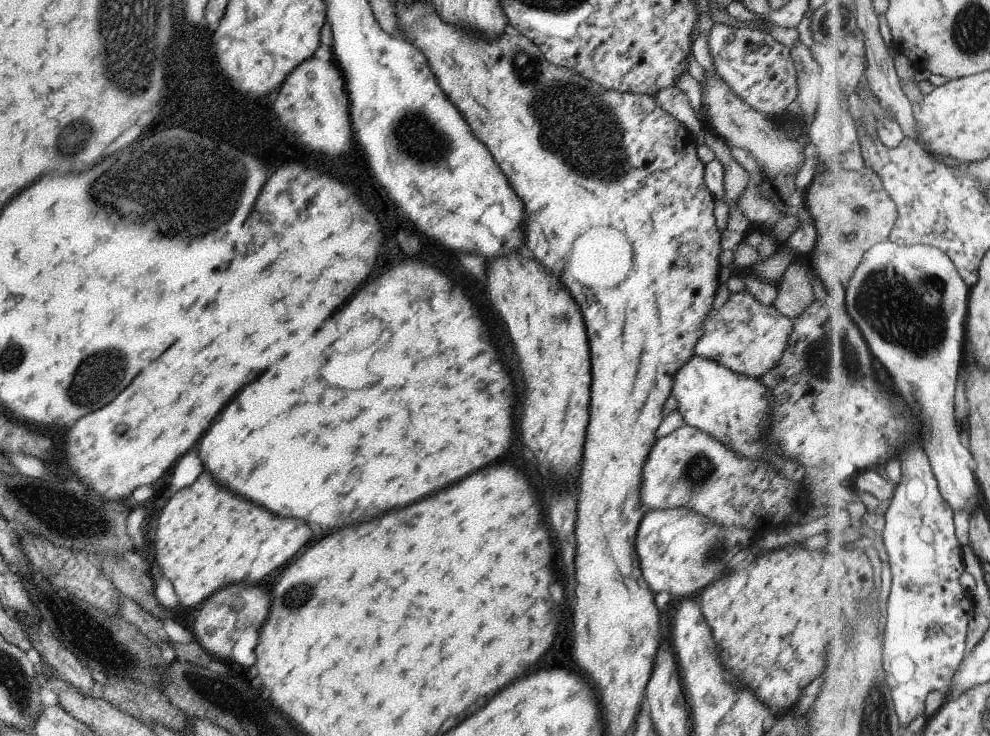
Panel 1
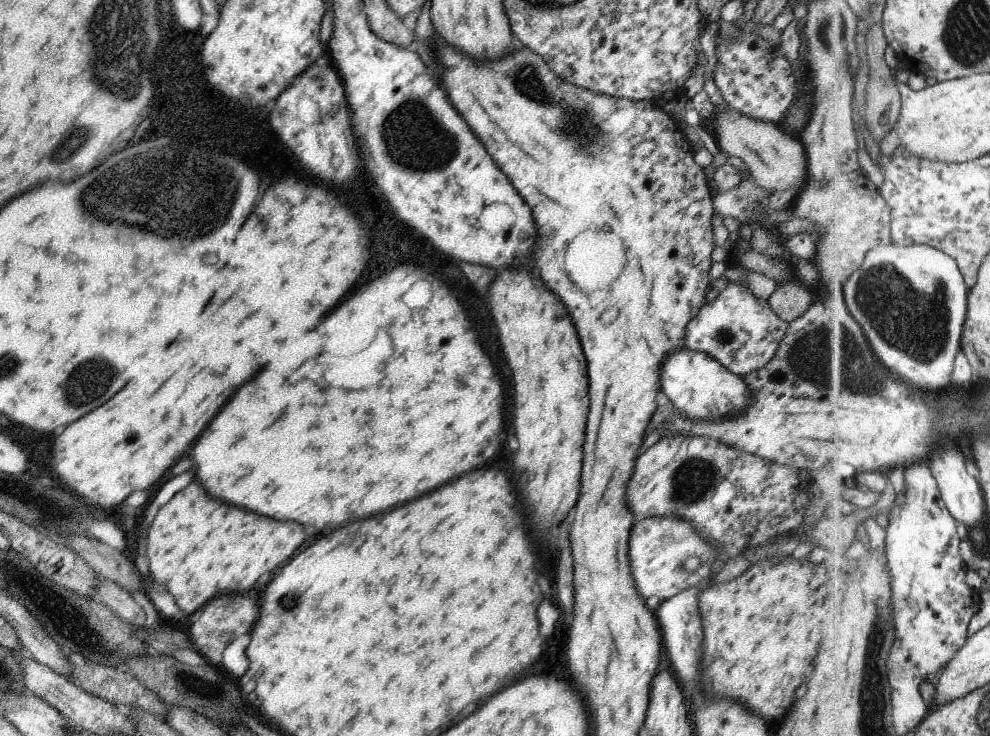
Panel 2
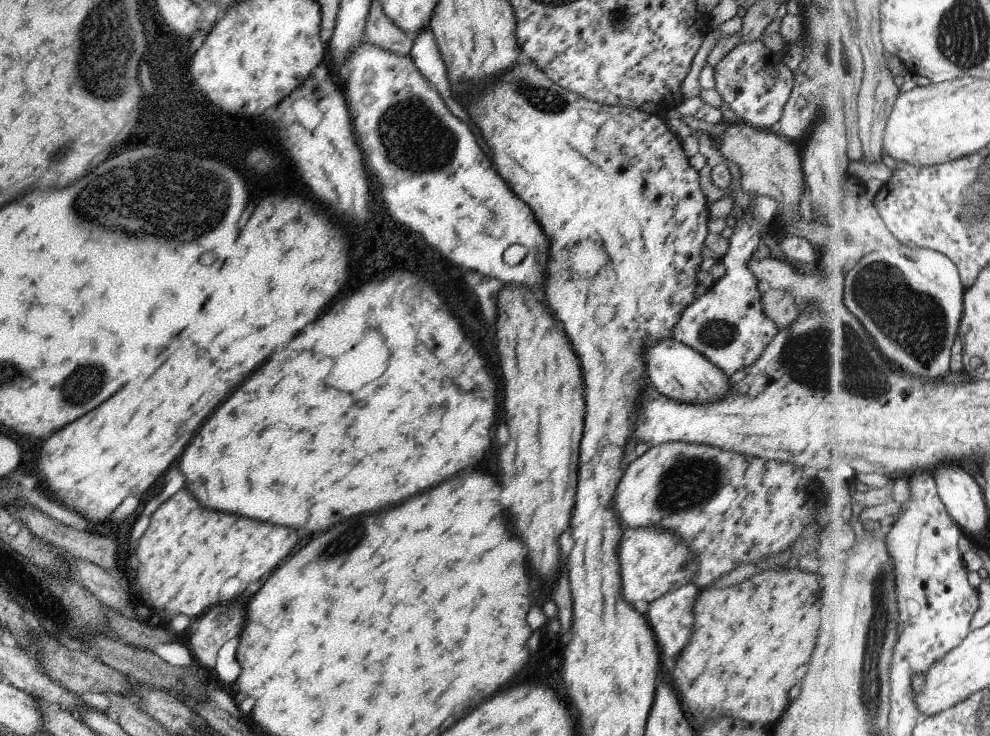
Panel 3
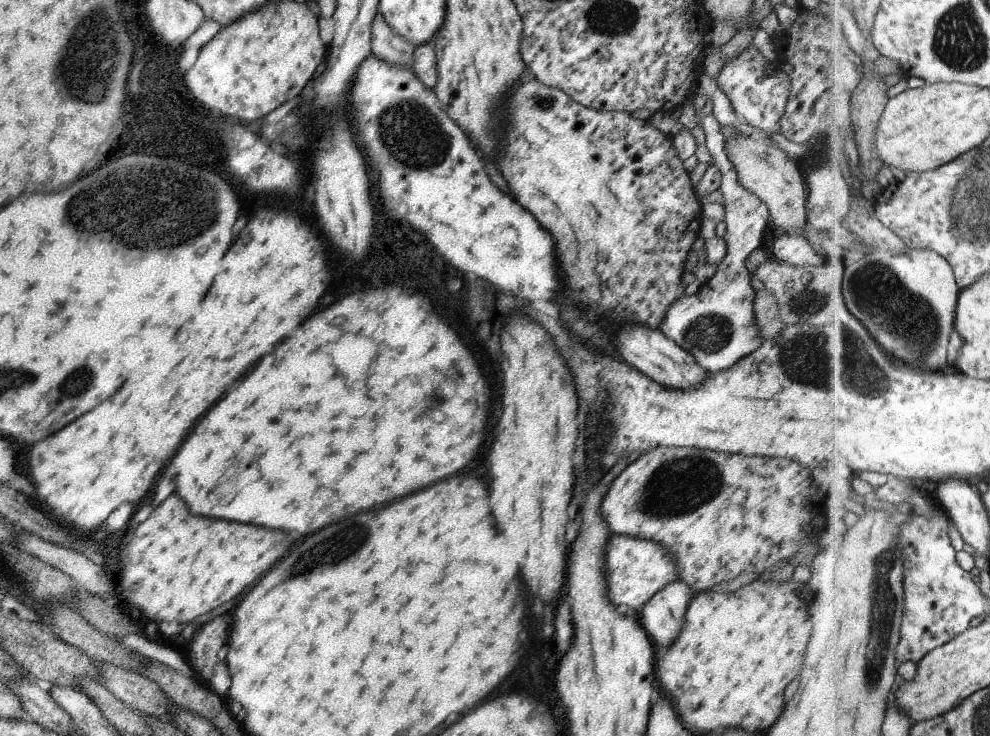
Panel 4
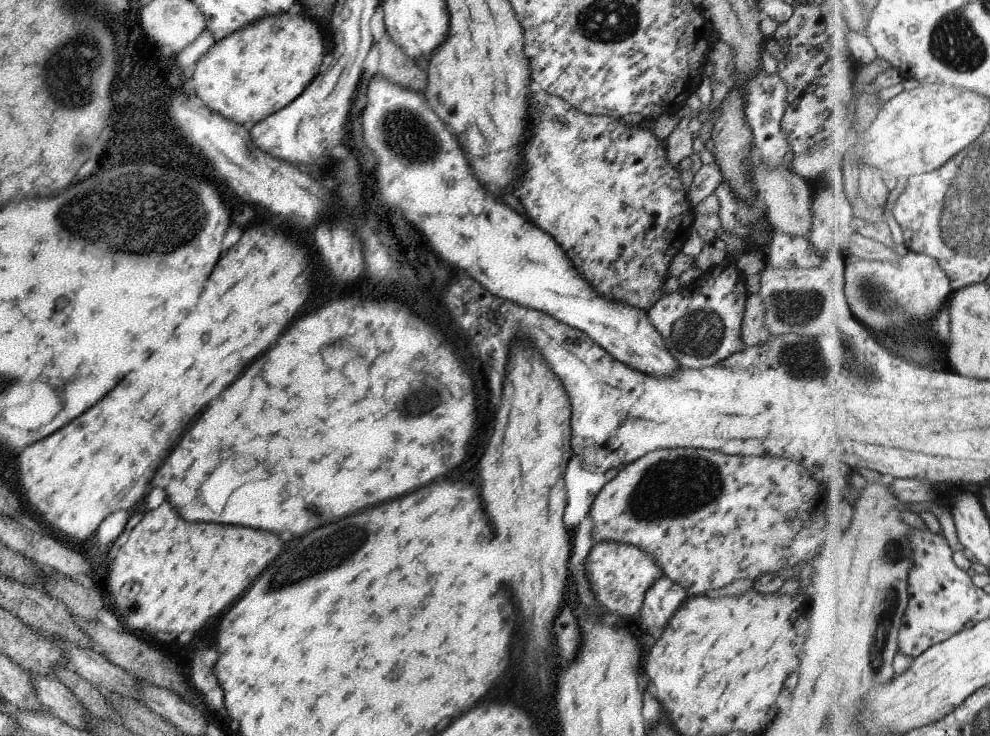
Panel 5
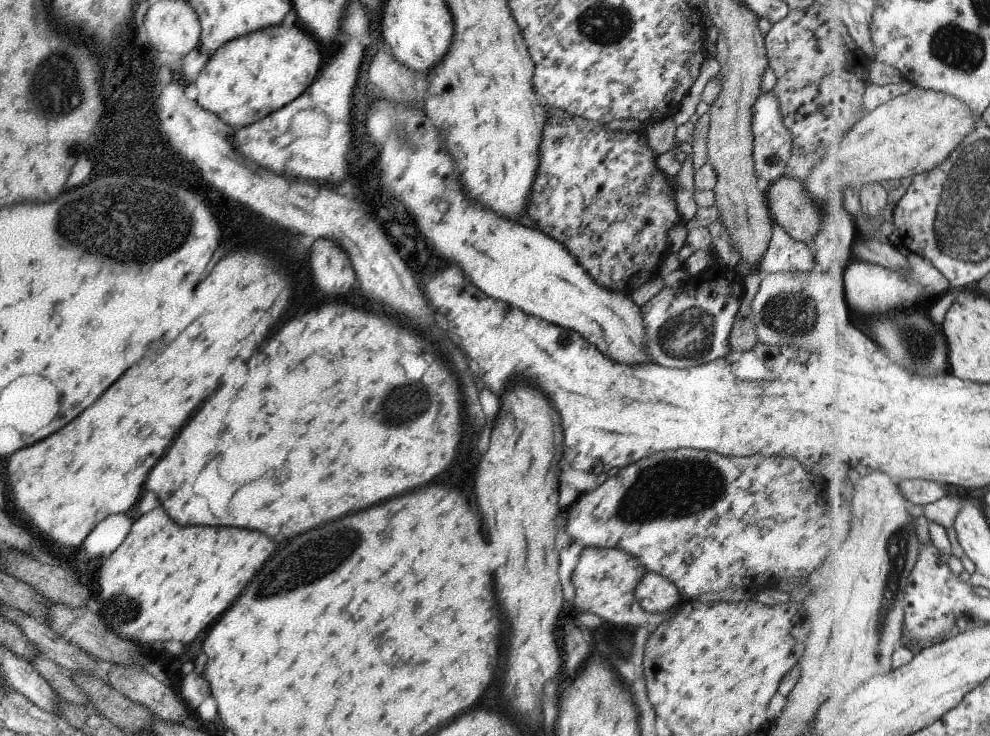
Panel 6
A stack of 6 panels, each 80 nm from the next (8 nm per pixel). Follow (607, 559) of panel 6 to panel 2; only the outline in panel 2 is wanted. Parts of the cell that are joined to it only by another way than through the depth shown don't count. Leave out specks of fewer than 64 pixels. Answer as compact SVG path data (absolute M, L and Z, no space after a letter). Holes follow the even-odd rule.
M675 515L650 516L637 522L629 536L629 562L637 592L645 598L657 596L661 601L688 588L703 587L711 583L712 565L718 558L720 546L703 540L693 525Z

